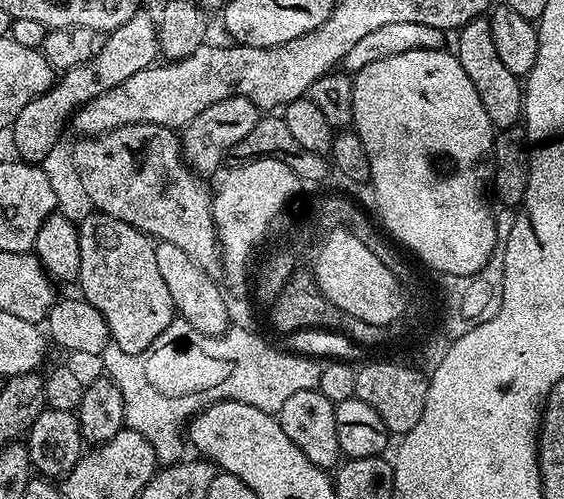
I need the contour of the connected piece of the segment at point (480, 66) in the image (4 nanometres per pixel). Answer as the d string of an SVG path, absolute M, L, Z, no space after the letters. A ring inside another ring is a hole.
M487 16L475 17L470 23L460 26L455 37L456 57L462 63L462 71L470 75L470 83L474 83L474 91L478 91L478 99L482 99L482 107L486 107L486 115L490 115L492 126L501 130L521 124L524 115L522 81L502 64L502 59L498 59L498 50L494 48L494 34L490 31Z

